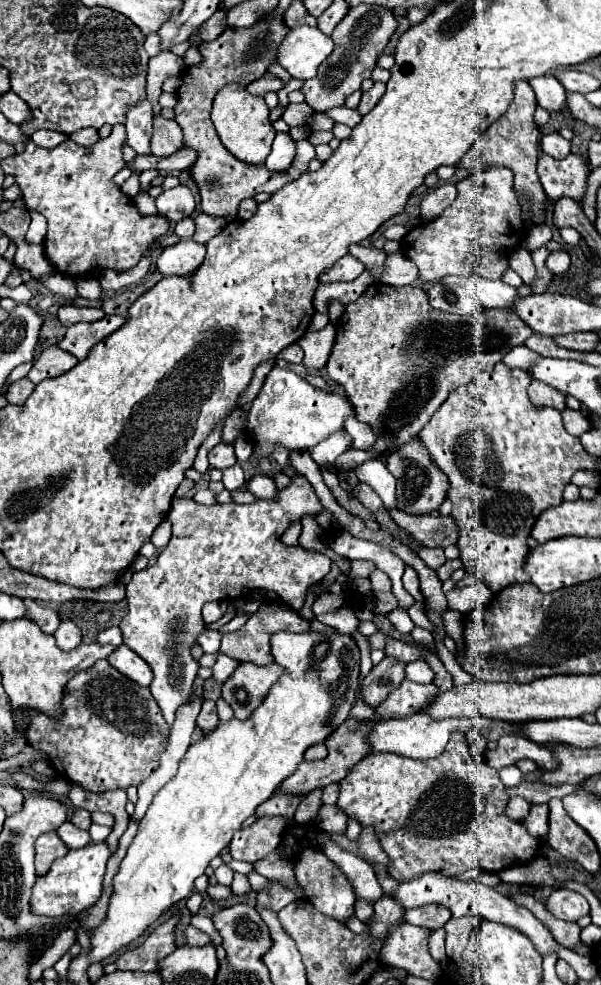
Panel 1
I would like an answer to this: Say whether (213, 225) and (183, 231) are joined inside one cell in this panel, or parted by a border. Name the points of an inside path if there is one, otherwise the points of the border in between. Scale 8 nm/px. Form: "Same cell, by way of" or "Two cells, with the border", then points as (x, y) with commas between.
Two cells, with the border (192, 238), (196, 229), (194, 219)

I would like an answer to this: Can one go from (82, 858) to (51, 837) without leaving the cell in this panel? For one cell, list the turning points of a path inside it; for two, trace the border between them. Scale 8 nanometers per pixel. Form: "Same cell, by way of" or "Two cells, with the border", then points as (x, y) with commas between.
Two cells, with the border (38, 876), (45, 876), (49, 872), (49, 869), (52, 867), (52, 864), (55, 862), (55, 859), (64, 857), (70, 850)

